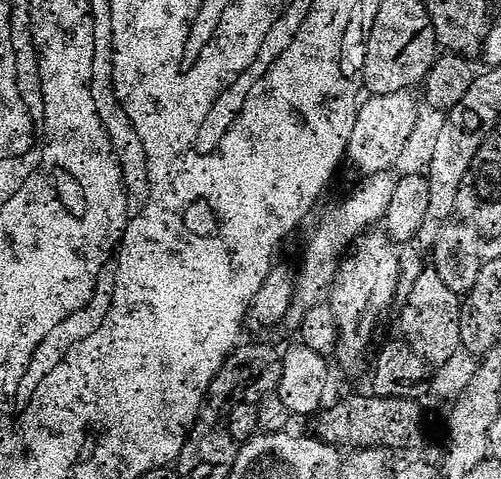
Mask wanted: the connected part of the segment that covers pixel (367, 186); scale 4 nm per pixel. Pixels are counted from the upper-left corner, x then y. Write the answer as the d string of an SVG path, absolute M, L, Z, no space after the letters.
M388 173L369 175L345 199L337 201L333 207L328 207L320 215L320 220L312 227L308 240L304 243L304 252L300 255L300 271L295 272L296 293L288 306L287 322L299 325L308 307L321 302L326 292L331 288L332 276L342 256L349 250L354 236L365 226L367 219L383 220L386 205L390 205L390 193L394 193L396 179Z

